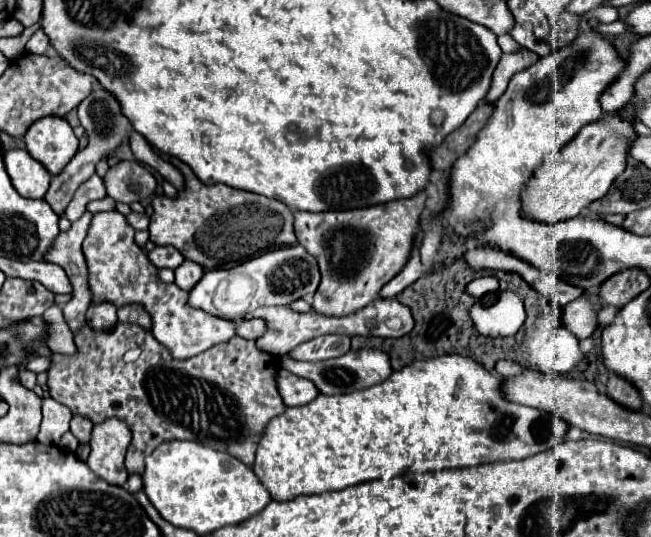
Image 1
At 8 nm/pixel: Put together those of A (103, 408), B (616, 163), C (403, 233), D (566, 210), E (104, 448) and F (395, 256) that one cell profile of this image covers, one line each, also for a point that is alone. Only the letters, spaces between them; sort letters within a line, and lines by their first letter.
A
B D
C F
E

